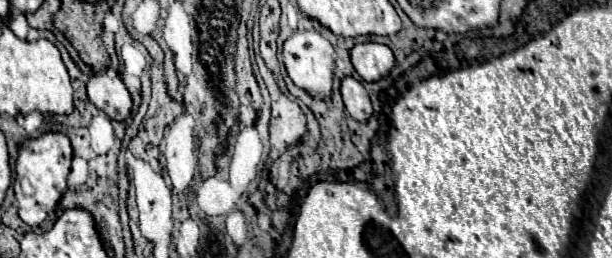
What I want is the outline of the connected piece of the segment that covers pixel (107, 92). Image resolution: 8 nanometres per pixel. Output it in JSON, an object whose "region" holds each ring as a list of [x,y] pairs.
{"region":[[[107,73],[93,75],[87,83],[87,93],[91,103],[105,111],[113,121],[125,121],[131,115],[133,101],[119,77],[111,79]]]}

